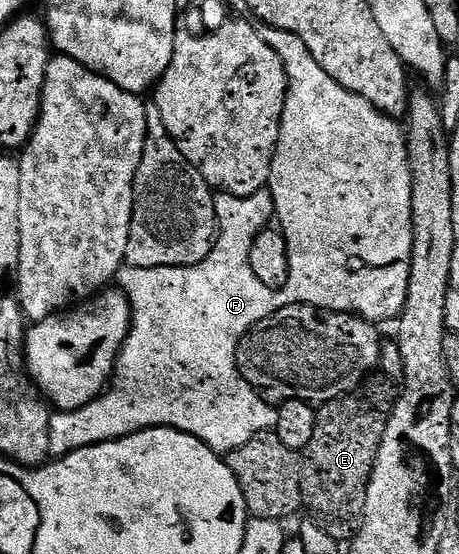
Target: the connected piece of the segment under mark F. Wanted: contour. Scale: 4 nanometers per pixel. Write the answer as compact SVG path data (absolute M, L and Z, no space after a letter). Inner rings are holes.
M330 81L325 83L326 85L294 85L289 84L286 90L286 101L284 107L284 114L281 116L280 123L280 135L278 136L278 142L276 143L276 151L274 152L274 158L272 159L272 167L270 168L270 180L268 182L268 188L257 189L255 193L249 193L246 197L237 197L231 193L219 192L214 199L214 206L216 207L216 219L218 220L218 231L214 238L214 245L212 251L200 262L198 265L181 265L180 267L132 267L126 265L118 272L116 278L117 288L121 289L126 294L128 300L130 300L130 334L126 336L126 342L122 344L122 349L118 352L118 362L114 364L114 372L105 388L105 390L99 393L98 397L94 401L90 401L84 407L79 409L67 409L65 411L58 411L50 418L50 451L55 458L68 455L72 451L77 449L83 449L89 445L95 445L101 441L115 441L117 437L127 437L133 433L139 433L145 429L179 429L185 433L191 433L196 439L200 439L205 443L209 449L213 449L215 453L219 455L229 455L232 451L236 451L240 447L244 447L244 443L248 443L256 435L261 433L269 433L277 426L278 423L278 410L272 404L269 405L265 401L263 394L259 390L255 389L253 385L249 385L243 378L242 373L238 369L238 342L242 340L242 336L251 329L258 322L262 322L268 317L268 315L274 314L278 310L282 310L286 306L290 305L319 305L322 309L331 309L332 311L340 311L341 313L354 313L358 317L364 317L368 321L375 323L383 323L382 321L393 322L395 319L402 316L402 308L406 302L406 296L408 295L408 275L410 274L410 264L412 263L412 175L410 174L410 164L408 163L408 151L406 150L406 135L403 126L399 124L393 117L387 117L385 113L381 113L376 107L372 107L372 103L368 103L368 99L364 99L356 92L348 91L347 88L340 87L340 83ZM274 213L278 216L276 221L277 228L281 229L284 239L286 240L286 250L288 251L288 275L286 280L279 287L270 286L263 283L263 281L257 278L255 271L252 270L252 263L250 256L252 255L252 243L256 239L256 235L261 229L267 228L271 224L270 221L274 217Z

